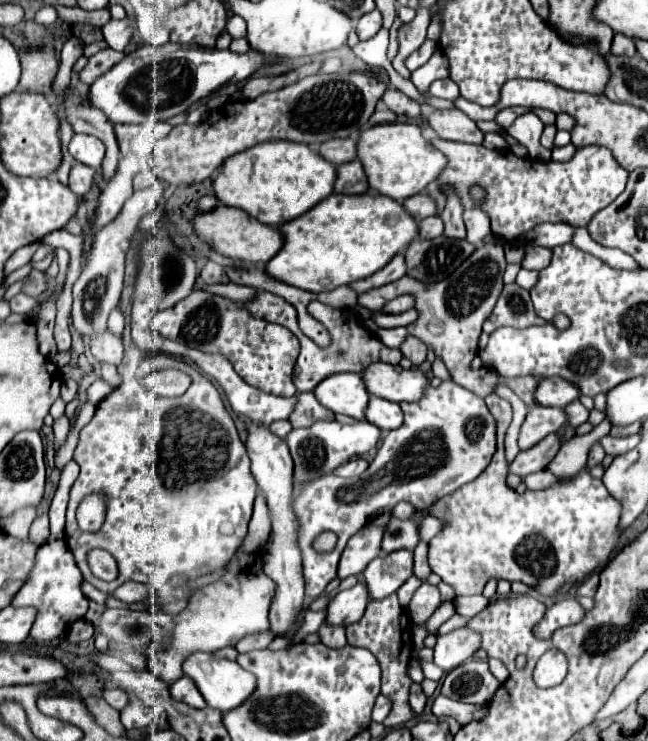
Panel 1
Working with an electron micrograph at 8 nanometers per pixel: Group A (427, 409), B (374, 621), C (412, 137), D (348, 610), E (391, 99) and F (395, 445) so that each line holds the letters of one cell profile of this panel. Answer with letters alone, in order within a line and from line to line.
A F
B
C
D
E

